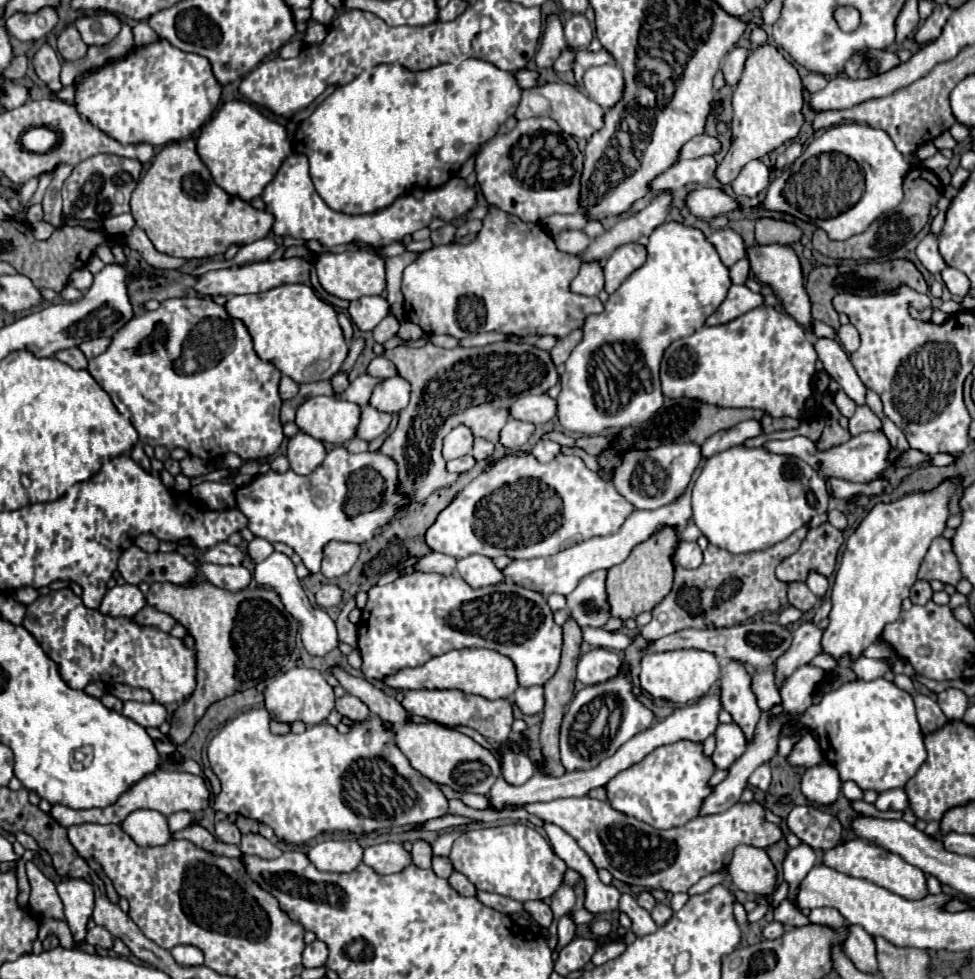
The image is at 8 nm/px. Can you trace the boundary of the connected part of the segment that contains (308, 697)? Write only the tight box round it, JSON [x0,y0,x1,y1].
[264,668,336,726]

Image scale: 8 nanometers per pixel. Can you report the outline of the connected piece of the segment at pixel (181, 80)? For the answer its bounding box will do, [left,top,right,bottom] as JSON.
[74,40,222,146]

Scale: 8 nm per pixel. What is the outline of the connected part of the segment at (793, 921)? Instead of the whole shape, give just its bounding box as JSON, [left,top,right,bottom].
[774,898,808,926]

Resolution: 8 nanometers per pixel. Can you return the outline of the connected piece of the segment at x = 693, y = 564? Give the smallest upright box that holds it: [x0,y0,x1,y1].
[672,538,702,568]

